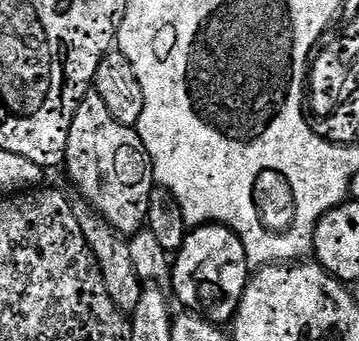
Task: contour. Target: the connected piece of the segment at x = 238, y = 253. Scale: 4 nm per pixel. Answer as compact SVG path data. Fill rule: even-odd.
M197 225L180 245L170 269L170 285L176 288L185 310L207 317L213 325L231 322L248 285L250 262L240 236L226 225Z

